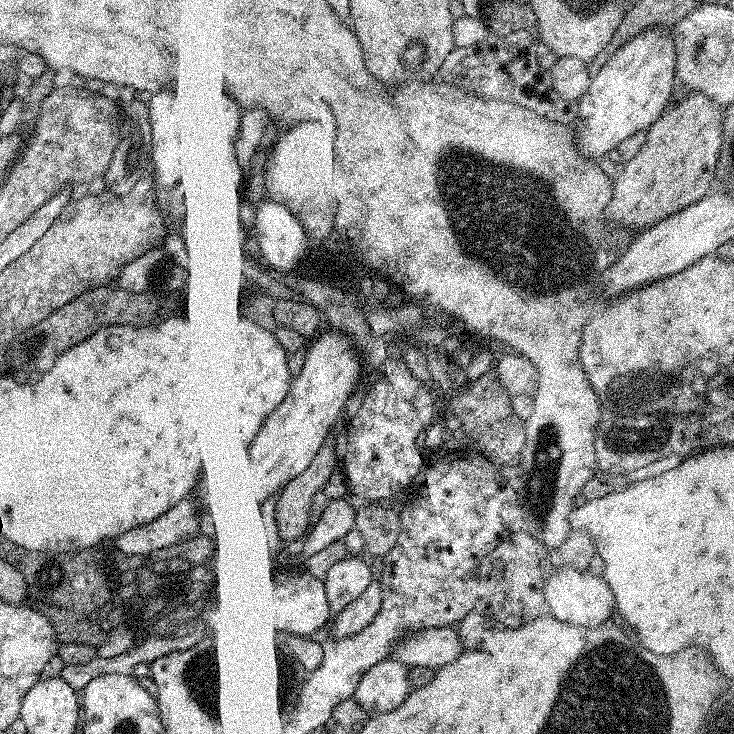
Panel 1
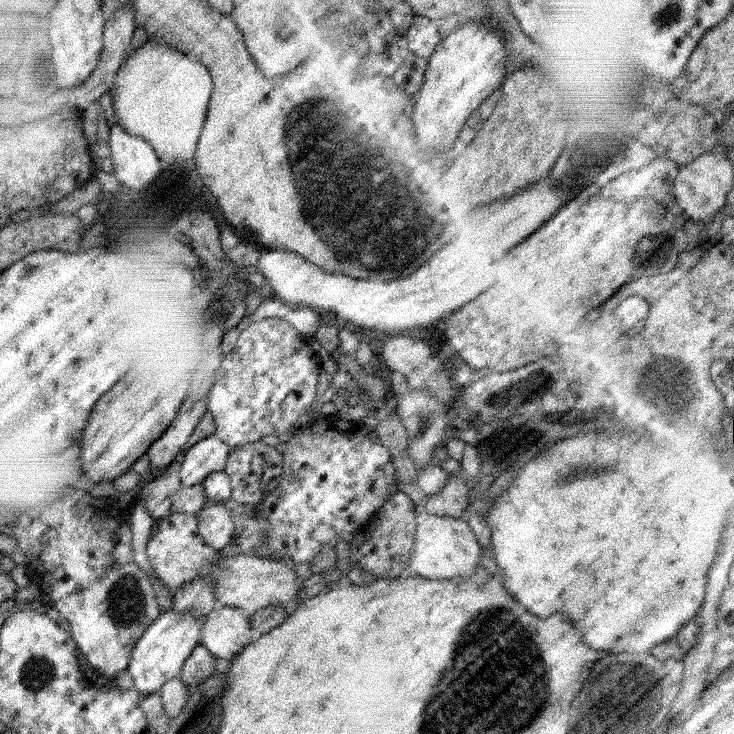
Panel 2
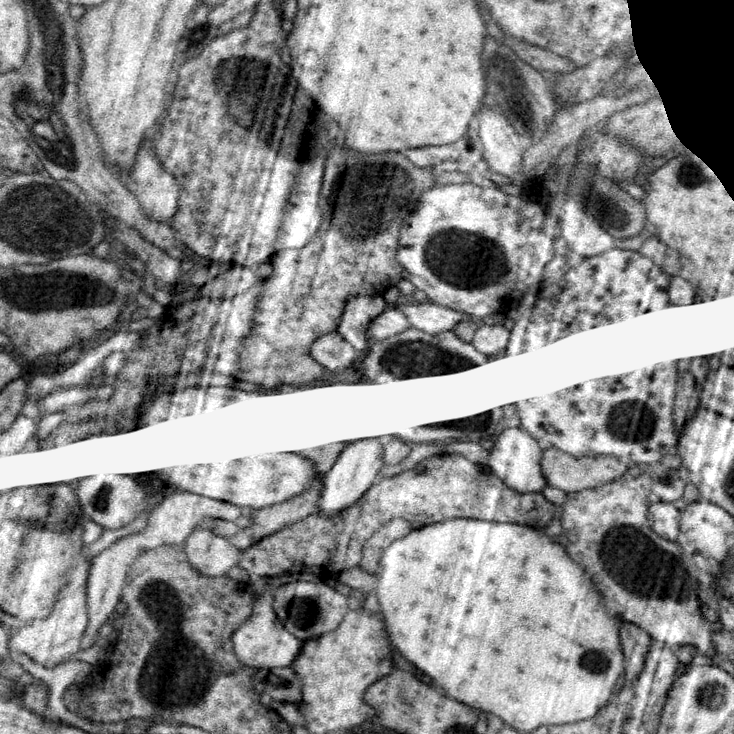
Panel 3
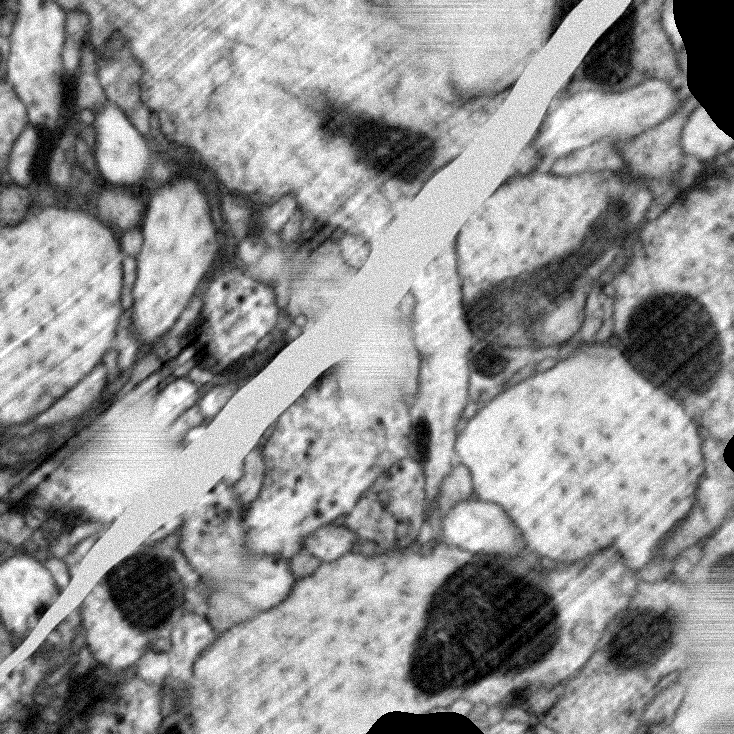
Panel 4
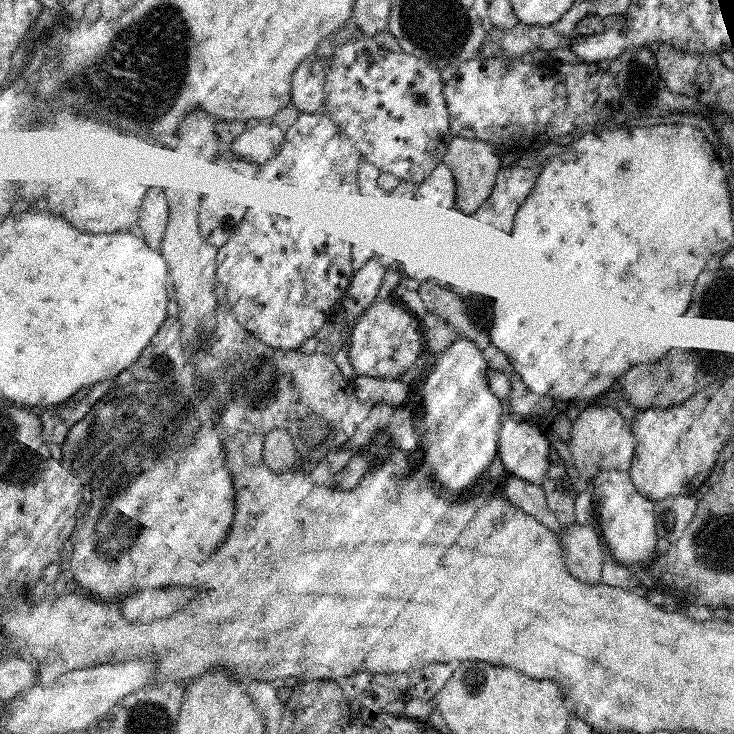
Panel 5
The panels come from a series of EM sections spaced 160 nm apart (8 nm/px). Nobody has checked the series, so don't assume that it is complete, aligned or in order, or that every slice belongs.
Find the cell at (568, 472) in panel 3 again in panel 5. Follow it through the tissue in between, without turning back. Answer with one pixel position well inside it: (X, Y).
(474, 163)

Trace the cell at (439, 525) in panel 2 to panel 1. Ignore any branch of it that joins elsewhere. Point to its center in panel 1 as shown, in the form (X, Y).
(579, 598)

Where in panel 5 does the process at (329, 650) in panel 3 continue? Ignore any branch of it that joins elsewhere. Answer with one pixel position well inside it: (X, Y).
(675, 448)

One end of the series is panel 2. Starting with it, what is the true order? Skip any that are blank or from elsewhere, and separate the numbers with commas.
2, 1, 4, 5, 3

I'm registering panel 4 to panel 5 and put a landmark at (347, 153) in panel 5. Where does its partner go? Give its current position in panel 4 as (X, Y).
(277, 502)

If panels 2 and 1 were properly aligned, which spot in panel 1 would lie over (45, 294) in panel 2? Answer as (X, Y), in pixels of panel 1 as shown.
(129, 357)

